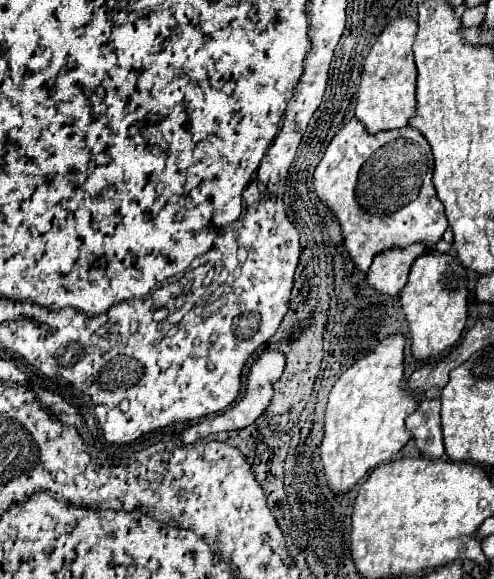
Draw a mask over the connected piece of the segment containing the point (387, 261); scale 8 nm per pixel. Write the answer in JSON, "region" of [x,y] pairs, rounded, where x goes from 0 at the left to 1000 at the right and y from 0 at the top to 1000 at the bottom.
{"region":[[[848,418],[840,425],[824,425],[824,432],[775,432],[743,466],[747,491],[767,504],[804,511],[824,487],[836,449],[852,439],[860,439],[860,432]]]}

